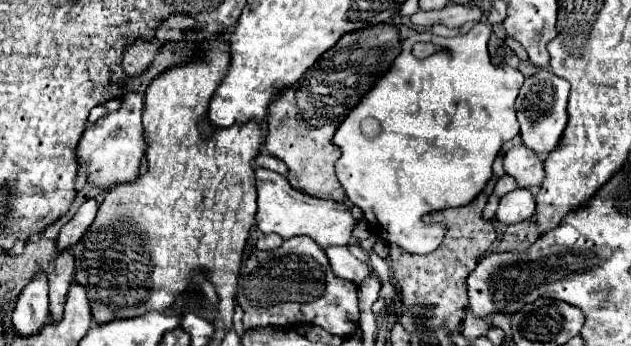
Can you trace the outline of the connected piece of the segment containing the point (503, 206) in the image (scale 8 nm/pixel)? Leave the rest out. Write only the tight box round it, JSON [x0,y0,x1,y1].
[495,188,535,224]

